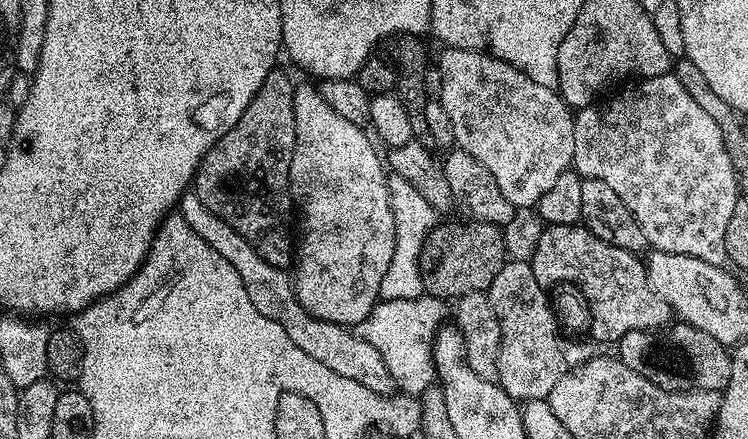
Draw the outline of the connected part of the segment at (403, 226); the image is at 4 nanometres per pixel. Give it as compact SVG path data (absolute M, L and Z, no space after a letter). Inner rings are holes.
M395 174L388 177L388 193L390 194L390 206L394 214L394 255L390 257L390 266L382 278L380 287L380 300L392 299L418 299L425 295L422 274L420 273L420 255L426 238L438 223L438 209L430 206L406 178Z

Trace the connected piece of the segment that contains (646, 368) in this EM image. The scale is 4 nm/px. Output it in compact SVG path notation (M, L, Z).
M673 322L659 330L630 330L619 342L618 359L630 370L638 370L659 388L679 392L689 388L720 392L730 378L729 349L710 334L683 322Z

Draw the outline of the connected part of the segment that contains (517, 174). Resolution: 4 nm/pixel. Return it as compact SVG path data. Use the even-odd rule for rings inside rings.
M444 48L438 67L442 74L440 105L454 125L455 147L470 154L490 170L502 198L518 210L535 209L542 194L572 168L574 154L574 112L554 88L541 86L522 70L483 50Z

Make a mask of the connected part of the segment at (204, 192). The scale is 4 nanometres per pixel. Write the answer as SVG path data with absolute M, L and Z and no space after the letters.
M273 70L266 78L266 82L262 82L262 86L258 86L258 94L254 94L250 106L246 106L246 110L242 110L242 118L238 118L238 122L234 122L234 126L230 130L226 130L226 134L222 134L222 138L218 138L216 145L202 158L202 162L196 171L194 191L196 197L206 206L206 210L210 210L218 218L222 218L235 232L242 234L242 238L246 238L246 242L250 242L252 249L266 262L270 262L270 266L288 270L291 269L294 264L294 236L292 240L294 201L288 175L290 174L290 166L292 165L292 155L296 149L296 123L294 122L294 94L296 90L294 87L294 80L291 80L286 73L280 71L281 70Z

